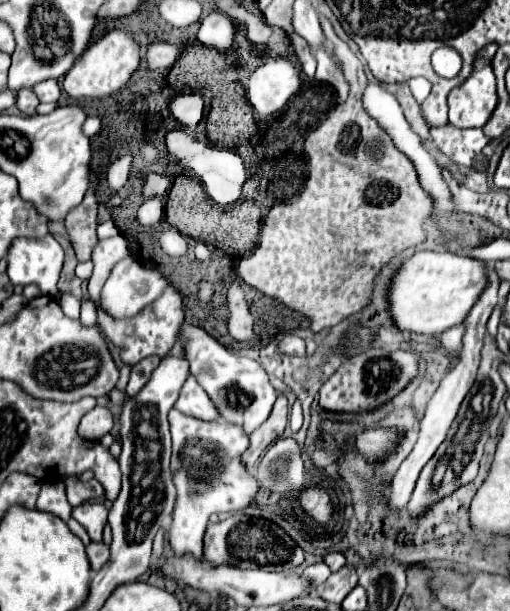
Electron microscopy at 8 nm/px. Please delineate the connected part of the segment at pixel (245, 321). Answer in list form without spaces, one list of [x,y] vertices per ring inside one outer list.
[[[233,282],[227,290],[227,304],[229,304],[229,334],[235,340],[249,340],[253,336],[255,316],[251,306],[243,298],[243,290],[237,282]]]

